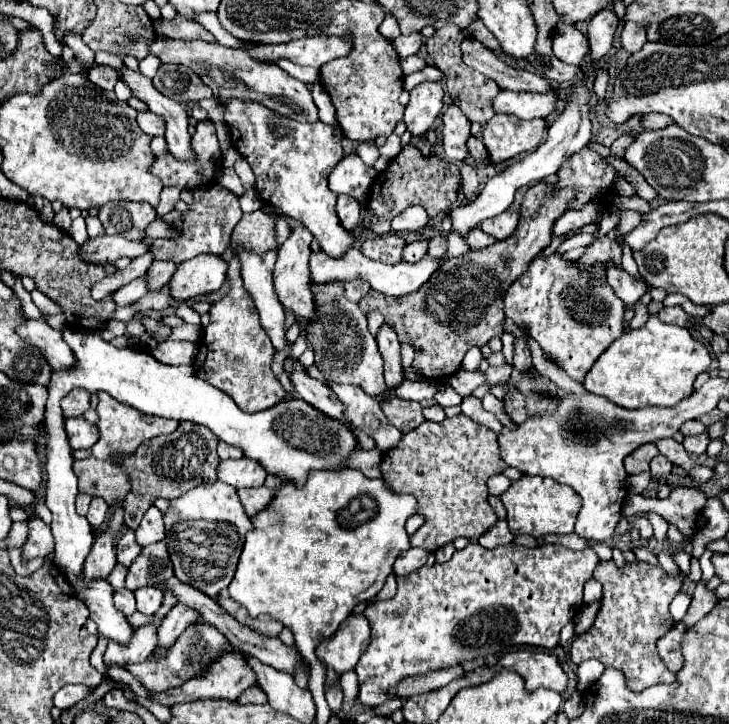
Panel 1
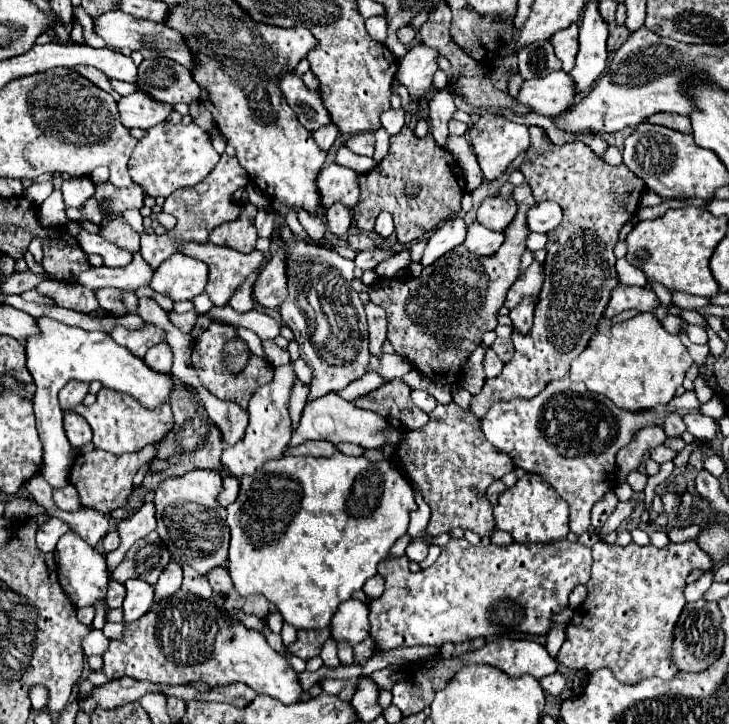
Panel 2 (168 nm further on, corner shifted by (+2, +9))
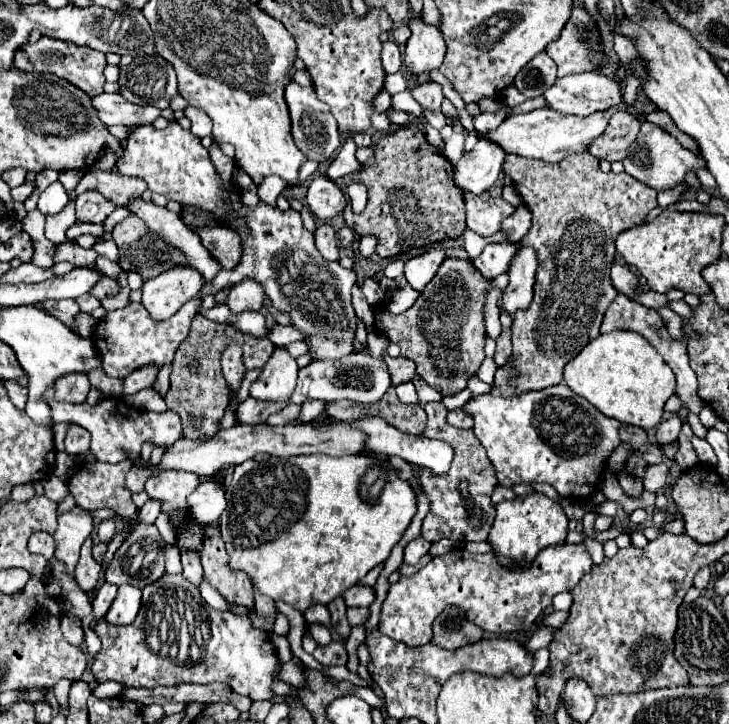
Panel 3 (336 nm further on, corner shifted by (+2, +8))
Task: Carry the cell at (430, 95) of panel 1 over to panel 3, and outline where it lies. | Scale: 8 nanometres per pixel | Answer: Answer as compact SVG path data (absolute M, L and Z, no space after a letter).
M421 17L411 19L409 23L411 37L405 47L405 67L411 75L429 73L439 69L445 55L445 41L443 33L421 21Z

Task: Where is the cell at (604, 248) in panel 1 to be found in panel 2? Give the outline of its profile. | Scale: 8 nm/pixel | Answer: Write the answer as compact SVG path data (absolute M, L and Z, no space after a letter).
M531 126L529 134L531 144L519 170L537 202L551 200L561 206L563 222L547 232L545 282L539 292L539 302L535 304L533 328L529 334L519 334L513 328L511 340L515 344L515 356L497 378L487 378L481 392L471 398L469 412L477 418L487 414L487 408L499 400L533 398L551 380L567 376L571 360L575 360L597 334L611 290L619 284L613 246L623 224L637 212L641 194L645 192L643 180L627 166L609 166L597 158L587 144L579 140L563 146L549 144L545 130L539 126Z

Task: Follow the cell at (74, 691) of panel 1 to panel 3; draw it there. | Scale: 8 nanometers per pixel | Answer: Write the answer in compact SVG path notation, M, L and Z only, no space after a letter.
M163 575L153 585L143 589L143 603L137 619L131 625L113 625L101 619L95 625L103 649L93 663L93 675L99 683L117 681L131 687L153 689L157 685L181 685L181 683L213 683L223 681L231 685L237 693L257 699L273 699L275 693L271 685L277 681L281 671L281 661L275 653L275 647L269 641L269 635L261 629L255 629L247 617L233 613L221 613L209 607L199 589L183 579L181 575Z

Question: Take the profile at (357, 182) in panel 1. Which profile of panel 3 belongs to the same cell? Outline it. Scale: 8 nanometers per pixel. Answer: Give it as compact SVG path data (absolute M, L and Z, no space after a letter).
M319 175L309 185L307 203L313 215L317 215L321 221L329 221L331 217L335 217L345 209L347 195L327 175Z

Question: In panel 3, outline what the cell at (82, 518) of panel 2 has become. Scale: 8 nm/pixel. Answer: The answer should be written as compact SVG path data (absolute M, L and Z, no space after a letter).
M89 537L81 547L81 559L79 559L77 571L75 571L79 587L83 591L89 591L91 587L95 587L99 581L99 573L101 573L101 565L93 559L93 539Z

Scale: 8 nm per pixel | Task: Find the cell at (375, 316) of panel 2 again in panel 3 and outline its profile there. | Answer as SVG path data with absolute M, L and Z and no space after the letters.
M359 285L353 287L353 307L355 307L355 313L357 317L365 323L365 327L371 327L373 325L373 311L371 311L371 305L367 303L367 299L363 297Z

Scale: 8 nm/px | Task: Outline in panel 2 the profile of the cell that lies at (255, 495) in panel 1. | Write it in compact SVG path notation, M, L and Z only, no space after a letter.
M225 476L223 478L223 488L221 488L221 492L219 492L219 496L215 500L221 506L229 506L235 500L237 494L239 494L239 480L235 476Z

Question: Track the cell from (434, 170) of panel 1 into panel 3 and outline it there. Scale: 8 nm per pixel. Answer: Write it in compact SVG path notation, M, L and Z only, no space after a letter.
M411 119L409 125L379 139L375 145L375 159L377 161L373 165L361 169L359 173L345 175L337 179L337 183L347 187L355 181L367 187L369 203L365 211L355 215L353 209L345 207L343 217L357 235L375 235L379 239L375 251L377 255L397 257L401 251L463 235L465 203L463 191L453 179L453 165L425 139L417 119Z

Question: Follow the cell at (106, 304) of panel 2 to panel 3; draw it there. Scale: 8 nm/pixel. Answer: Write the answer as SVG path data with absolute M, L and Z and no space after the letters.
M87 293L87 295L79 297L79 299L77 299L77 303L79 303L81 311L85 311L85 313L91 313L91 311L95 311L97 307L101 307L101 301L99 301L97 297L91 297L91 293Z

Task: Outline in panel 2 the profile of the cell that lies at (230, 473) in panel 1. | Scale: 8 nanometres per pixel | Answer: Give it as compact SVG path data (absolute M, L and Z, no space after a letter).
M293 364L285 366L275 366L273 368L273 380L261 388L257 388L249 400L249 426L247 434L241 442L229 446L223 450L223 466L233 474L233 476L245 476L255 472L255 468L261 468L265 460L279 458L283 456L283 450L287 442L291 440L291 420L289 420L289 396L291 388L295 384L295 370Z

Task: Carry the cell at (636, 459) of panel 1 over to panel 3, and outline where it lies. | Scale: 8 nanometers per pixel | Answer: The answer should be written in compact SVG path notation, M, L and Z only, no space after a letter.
M669 417L667 421L663 421L657 431L655 431L655 441L659 445L665 445L665 443L675 443L677 437L679 437L679 431L681 431L681 419L679 417Z

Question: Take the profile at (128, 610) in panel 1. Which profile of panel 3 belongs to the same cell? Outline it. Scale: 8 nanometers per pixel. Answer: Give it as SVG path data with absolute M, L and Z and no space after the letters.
M103 583L97 591L97 597L93 601L93 615L95 617L105 617L107 615L107 609L111 607L111 601L117 593L117 585L111 585L111 583Z

